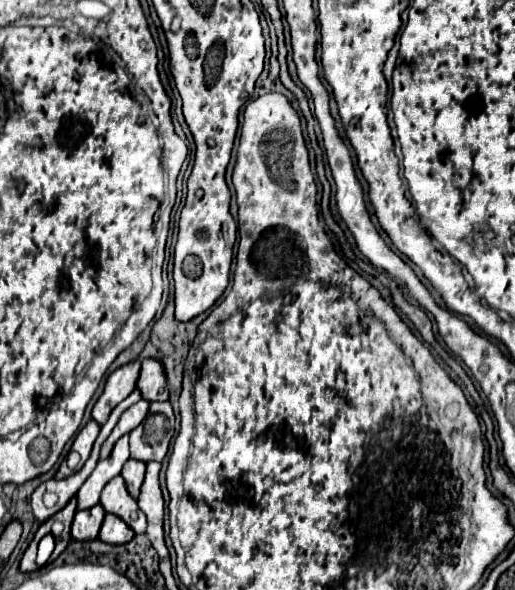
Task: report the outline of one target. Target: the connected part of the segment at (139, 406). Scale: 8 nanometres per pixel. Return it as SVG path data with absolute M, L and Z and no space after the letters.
M140 400L140 402L136 402L134 406L130 406L122 416L120 416L120 420L118 420L118 424L116 424L116 428L112 430L112 434L108 436L108 440L102 444L102 450L100 450L100 458L106 458L110 452L112 452L112 448L114 448L114 444L116 444L116 440L122 436L122 434L128 434L128 432L132 432L142 420L144 420L144 416L148 414L148 408L150 408L150 402L148 400Z

